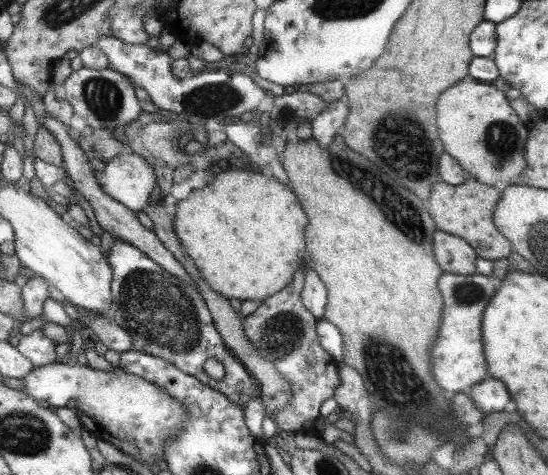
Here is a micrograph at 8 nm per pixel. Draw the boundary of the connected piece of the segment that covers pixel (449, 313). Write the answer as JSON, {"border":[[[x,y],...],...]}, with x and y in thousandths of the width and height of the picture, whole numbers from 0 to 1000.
{"border":[[[808,573],[799,602],[812,642],[808,688],[794,726],[788,728],[794,794],[816,827],[852,825],[894,789],[881,722],[881,667],[907,608],[891,581],[872,573],[861,579]]]}

